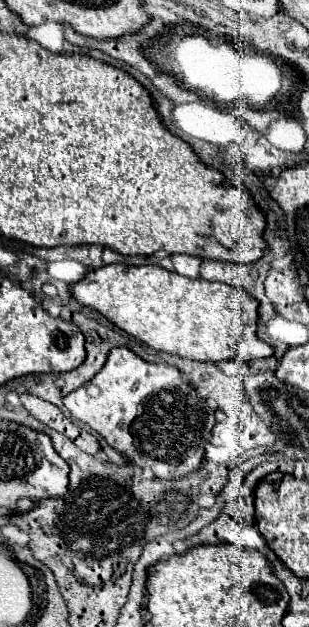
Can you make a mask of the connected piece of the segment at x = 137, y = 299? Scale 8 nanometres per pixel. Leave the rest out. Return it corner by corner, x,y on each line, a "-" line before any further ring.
112,263
100,269
90,269
78,283
72,285
70,295
80,303
98,313
102,313
108,321
112,321
118,329
140,339
152,349
166,351
178,357
194,359
194,361
226,361
226,359
242,359
252,361
260,357
270,357
274,349
262,343
256,337
256,319
258,319
258,301
250,297
244,289
236,289
224,283
210,283
204,279
190,279
178,273
166,271
158,265
122,265

